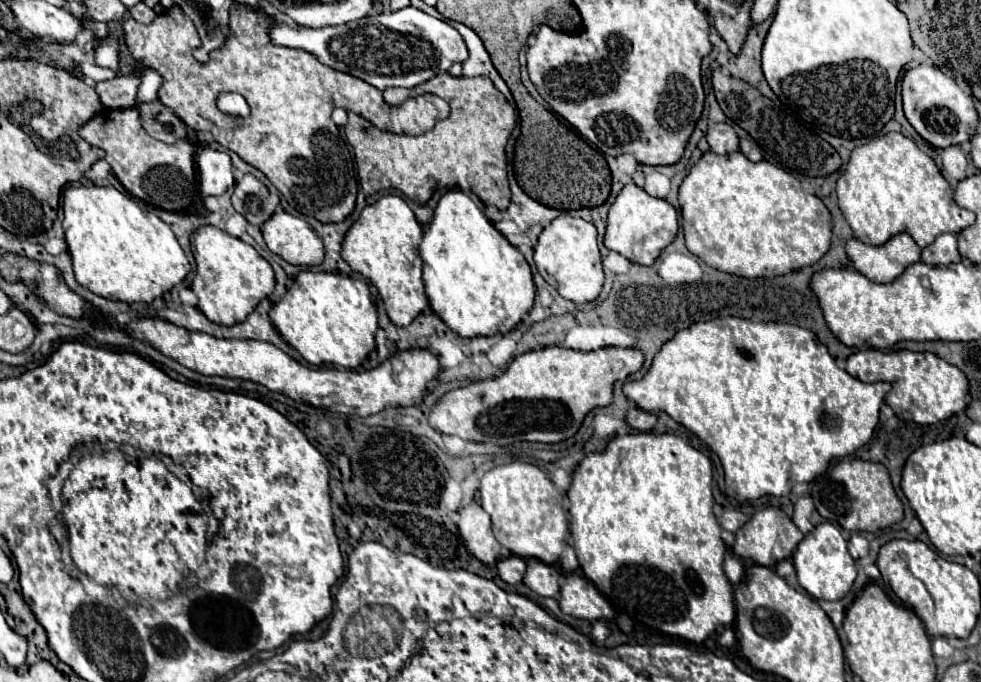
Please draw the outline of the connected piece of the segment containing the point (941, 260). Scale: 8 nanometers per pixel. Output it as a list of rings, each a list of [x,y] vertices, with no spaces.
[[[941,234],[933,244],[921,250],[921,260],[929,266],[947,266],[953,262],[961,262],[961,256],[957,250],[957,236]]]

